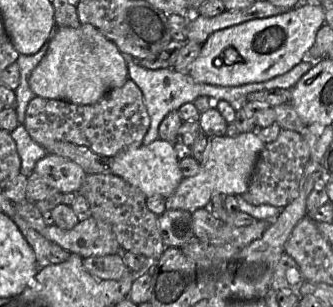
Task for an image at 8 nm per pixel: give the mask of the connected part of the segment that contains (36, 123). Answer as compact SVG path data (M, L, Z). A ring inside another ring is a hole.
M129 79L124 86L111 90L92 105L77 105L36 95L27 106L23 125L42 147L58 141L69 142L110 158L142 145L150 127L150 117L141 90Z

